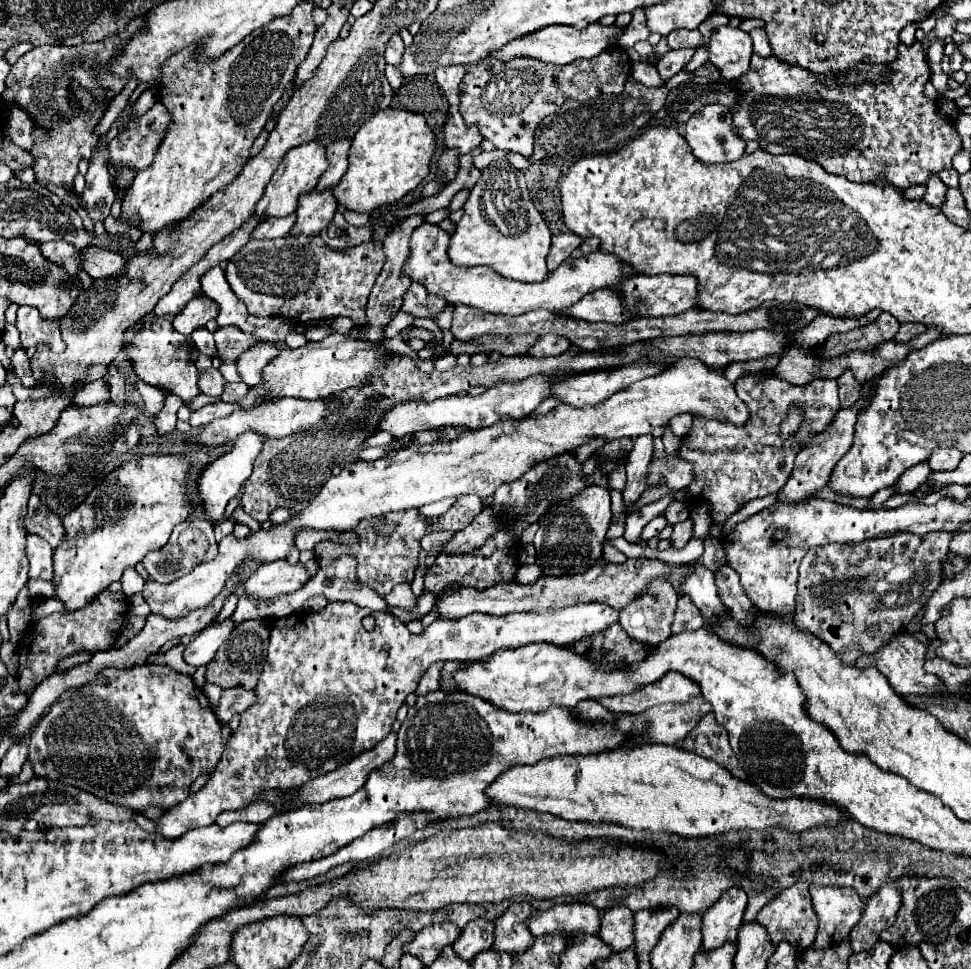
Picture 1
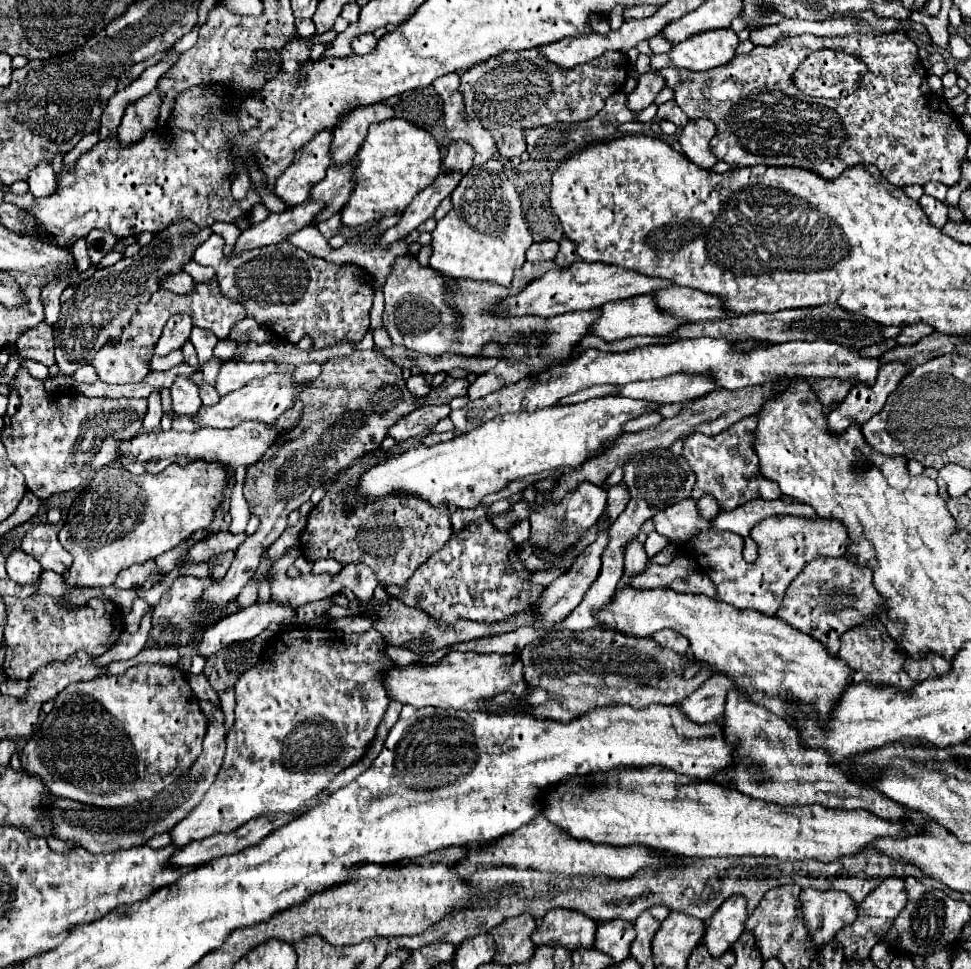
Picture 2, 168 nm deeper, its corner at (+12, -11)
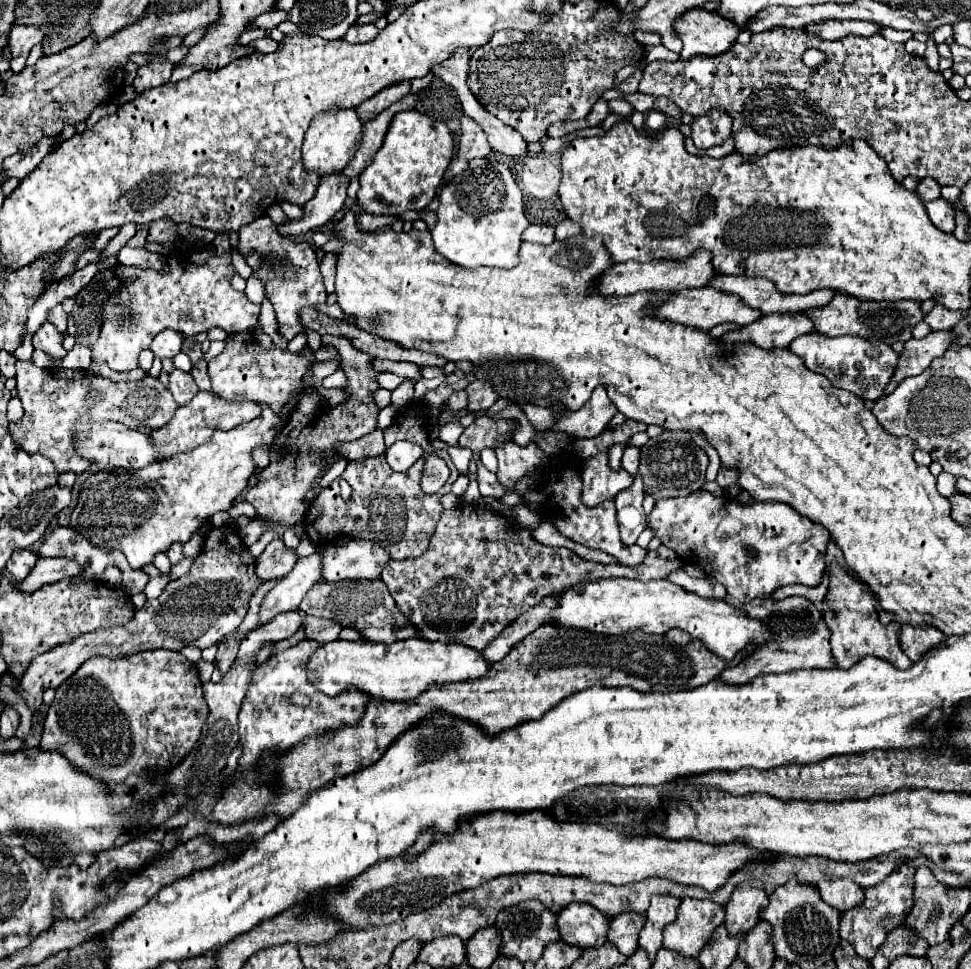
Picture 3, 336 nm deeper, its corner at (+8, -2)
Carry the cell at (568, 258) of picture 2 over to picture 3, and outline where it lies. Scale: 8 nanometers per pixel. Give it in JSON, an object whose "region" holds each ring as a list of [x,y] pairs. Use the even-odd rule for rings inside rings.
{"region":[[[565,219],[565,221],[561,221],[561,223],[555,227],[555,237],[557,237],[557,239],[575,237],[577,233],[581,233],[581,227],[579,227],[575,221],[571,221],[571,219]]]}

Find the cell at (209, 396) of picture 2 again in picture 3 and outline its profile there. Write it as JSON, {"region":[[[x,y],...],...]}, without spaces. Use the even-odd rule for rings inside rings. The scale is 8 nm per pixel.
{"region":[[[205,359],[193,363],[191,375],[193,375],[193,379],[195,379],[195,383],[197,383],[197,387],[201,391],[209,391],[211,389],[211,381],[209,381],[209,375],[207,375],[207,363],[205,363]]]}

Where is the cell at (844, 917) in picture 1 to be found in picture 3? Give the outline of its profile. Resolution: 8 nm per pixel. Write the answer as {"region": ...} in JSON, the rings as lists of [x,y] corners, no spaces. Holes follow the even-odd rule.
{"region":[[[827,879],[827,881],[819,881],[817,889],[823,897],[823,901],[835,909],[839,909],[841,913],[859,905],[863,901],[863,889],[859,883],[855,883],[853,879]]]}

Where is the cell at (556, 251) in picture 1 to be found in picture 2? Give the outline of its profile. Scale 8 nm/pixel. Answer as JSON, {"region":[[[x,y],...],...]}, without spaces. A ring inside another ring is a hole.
{"region":[[[537,242],[527,250],[527,262],[553,262],[557,252],[557,242]]]}

